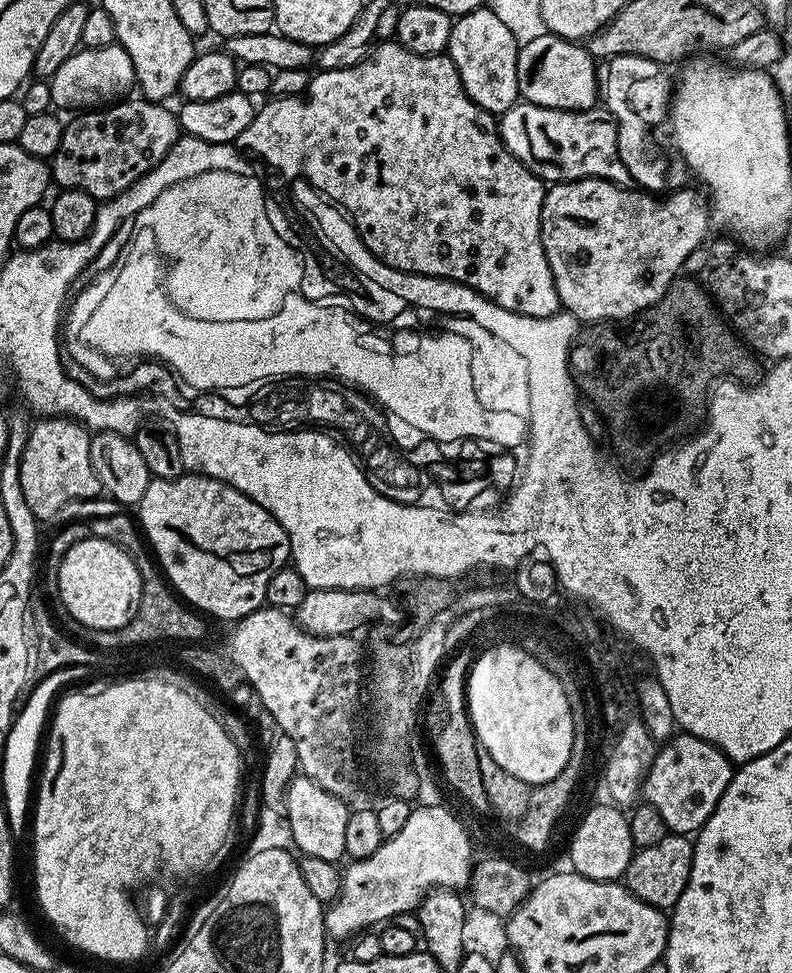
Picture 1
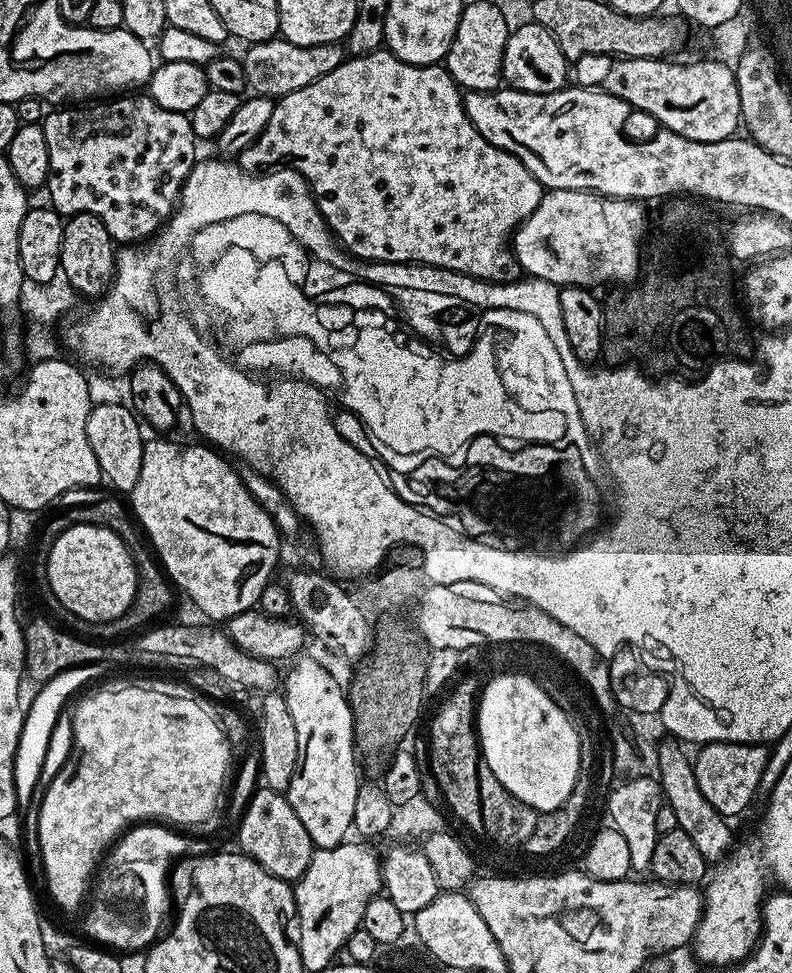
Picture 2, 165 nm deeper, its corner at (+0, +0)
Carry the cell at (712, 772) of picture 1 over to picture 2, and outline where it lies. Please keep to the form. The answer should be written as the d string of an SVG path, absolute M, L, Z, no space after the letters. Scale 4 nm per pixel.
M706 744L694 756L692 769L698 778L698 790L702 790L702 798L718 810L726 818L740 816L752 800L757 799L758 782L762 782L762 774L766 770L769 749L762 744Z

